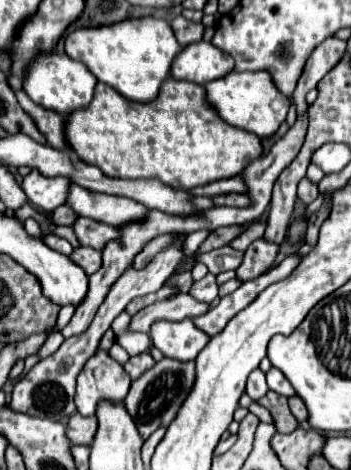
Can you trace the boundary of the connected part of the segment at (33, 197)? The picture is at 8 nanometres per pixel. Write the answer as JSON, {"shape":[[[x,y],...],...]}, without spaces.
{"shape":[[[31,170],[23,178],[21,188],[27,194],[29,204],[33,204],[37,210],[53,212],[67,198],[67,184],[71,184],[67,178],[47,178]]]}

